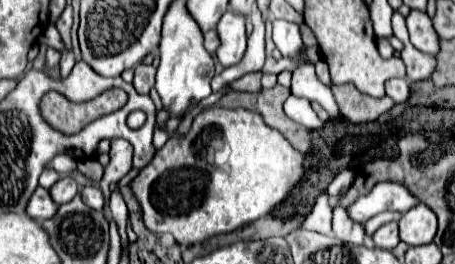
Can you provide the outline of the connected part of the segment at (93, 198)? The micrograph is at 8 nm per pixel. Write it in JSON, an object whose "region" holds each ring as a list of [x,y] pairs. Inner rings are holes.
{"region":[[[84,187],[80,191],[82,195],[82,201],[92,207],[92,209],[102,209],[104,207],[104,197],[102,197],[102,191],[98,187]]]}

